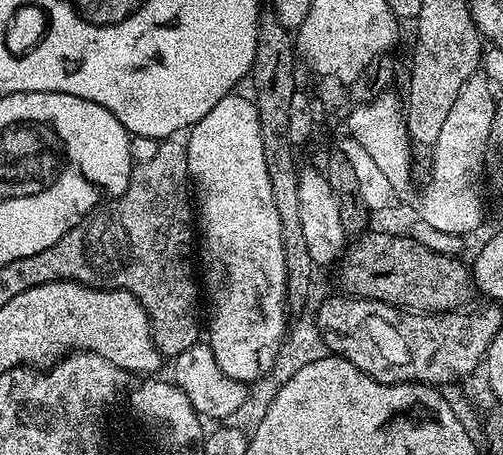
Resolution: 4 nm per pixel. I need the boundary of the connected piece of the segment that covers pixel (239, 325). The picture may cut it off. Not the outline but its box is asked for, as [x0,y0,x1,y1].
[185,92,289,383]

